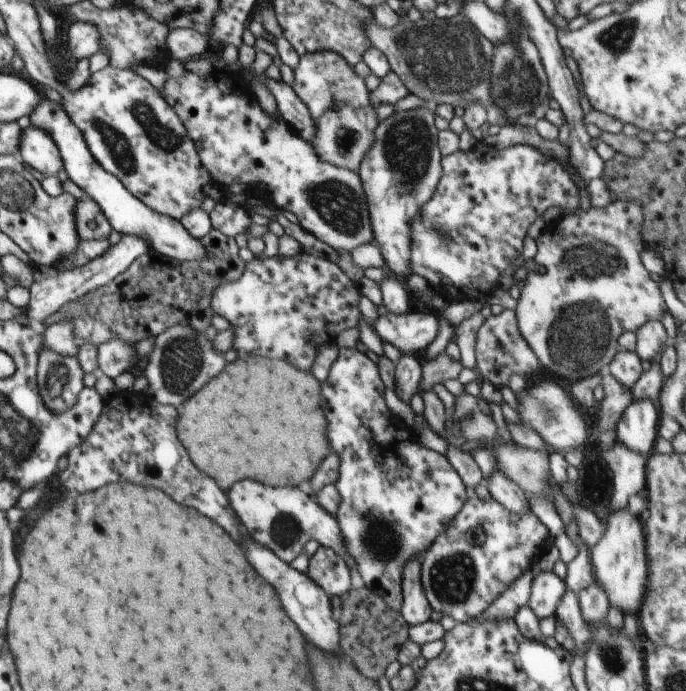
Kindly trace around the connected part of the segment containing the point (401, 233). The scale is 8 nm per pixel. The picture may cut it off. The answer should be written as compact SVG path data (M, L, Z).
M430 108L395 113L377 124L375 139L359 164L358 174L369 206L374 242L389 270L406 280L411 274L411 222L433 197L440 177L443 154L438 144L436 114Z

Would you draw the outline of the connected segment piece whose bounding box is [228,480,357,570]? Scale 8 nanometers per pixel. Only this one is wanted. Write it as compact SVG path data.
M254 480L236 482L228 492L230 506L245 526L246 534L270 549L280 560L290 563L304 553L309 540L317 540L322 546L334 550L344 559L350 570L356 570L357 562L349 555L336 517L327 513L311 495L298 487L270 488Z

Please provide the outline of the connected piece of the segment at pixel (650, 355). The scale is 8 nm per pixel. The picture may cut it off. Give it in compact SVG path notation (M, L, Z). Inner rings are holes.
M650 321L642 325L636 332L637 347L635 352L641 360L651 363L660 359L660 354L668 344L667 330L662 321Z

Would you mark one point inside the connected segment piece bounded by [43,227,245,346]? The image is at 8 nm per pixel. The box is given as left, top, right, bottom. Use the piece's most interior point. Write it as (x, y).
(139, 303)

